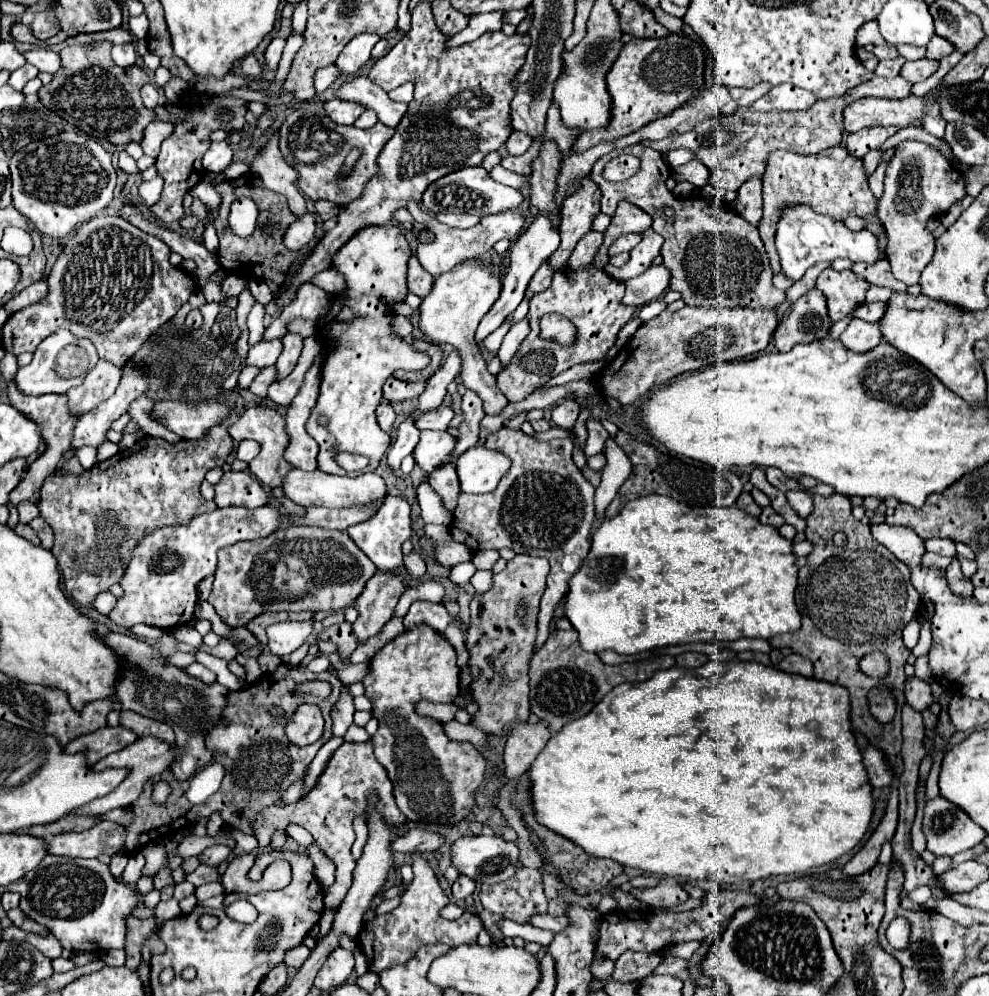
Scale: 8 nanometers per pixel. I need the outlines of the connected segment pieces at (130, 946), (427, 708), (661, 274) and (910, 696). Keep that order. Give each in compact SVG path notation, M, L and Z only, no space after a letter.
M133 915L127 917L127 937L125 937L125 953L127 953L127 967L137 971L141 963L141 945L151 935L155 927L155 919L135 919Z
M426 700L420 701L415 706L415 711L421 716L431 717L443 724L454 719L459 707L456 704L436 704Z
M651 265L641 275L625 281L627 293L625 293L623 303L643 307L663 297L665 289L669 287L669 279L671 279L671 271L665 265Z
M917 677L907 679L905 697L907 697L907 705L911 705L915 711L925 711L935 701L929 683L925 683L925 681L917 679Z

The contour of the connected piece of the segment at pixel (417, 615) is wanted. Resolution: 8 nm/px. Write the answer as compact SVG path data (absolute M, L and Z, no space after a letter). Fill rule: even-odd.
M415 601L409 607L409 613L403 617L403 625L405 629L411 629L411 625L419 625L419 623L427 623L433 629L445 631L449 625L459 627L461 633L465 633L469 627L459 619L459 615L451 615L443 605L435 605L435 603L427 603L427 601Z

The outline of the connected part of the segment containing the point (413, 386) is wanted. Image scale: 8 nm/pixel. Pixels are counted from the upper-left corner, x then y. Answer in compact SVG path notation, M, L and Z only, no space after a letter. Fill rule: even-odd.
M389 377L387 385L383 385L383 397L391 403L413 399L413 397L419 397L419 393L423 391L425 385L427 385L427 381L413 383L413 381L399 381L395 377Z

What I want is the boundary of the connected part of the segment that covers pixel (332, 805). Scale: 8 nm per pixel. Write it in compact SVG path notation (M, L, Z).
M345 741L333 753L323 775L319 777L319 783L315 785L315 789L309 795L305 795L303 799L299 799L297 803L287 805L287 807L267 807L265 811L261 811L257 815L257 821L253 825L255 837L259 839L259 847L269 847L275 831L287 833L287 825L291 825L291 823L305 827L313 835L317 845L323 851L327 851L327 857L331 857L331 861L337 865L335 883L324 890L325 910L335 911L341 905L341 901L347 895L347 889L351 887L351 881L353 881L353 869L355 869L355 859L351 855L351 845L355 841L353 819L367 815L369 793L375 793L379 797L377 811L383 817L385 825L395 827L395 825L405 823L403 813L395 805L391 789L393 787L387 777L387 771L373 757L371 741L367 741L367 743L347 743Z

